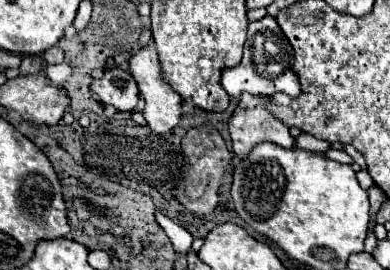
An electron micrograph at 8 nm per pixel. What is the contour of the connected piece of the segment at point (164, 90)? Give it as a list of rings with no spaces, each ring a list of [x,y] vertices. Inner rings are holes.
[[[150,43],[146,47],[138,47],[132,57],[130,57],[130,75],[134,77],[134,81],[138,83],[138,91],[140,97],[146,101],[142,115],[146,113],[146,123],[152,131],[156,133],[168,133],[170,129],[174,129],[180,121],[180,109],[182,109],[182,99],[180,95],[176,95],[176,91],[170,91],[170,85],[160,79],[160,63],[158,63],[158,55],[156,55],[156,45]]]

